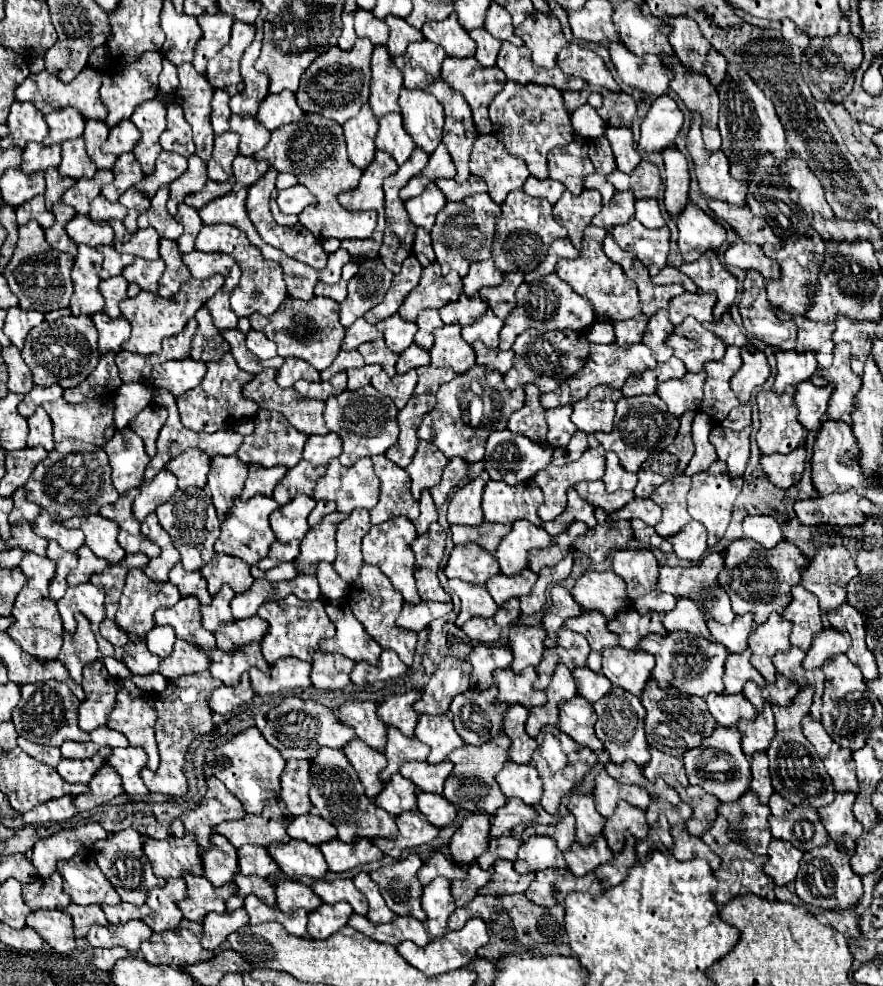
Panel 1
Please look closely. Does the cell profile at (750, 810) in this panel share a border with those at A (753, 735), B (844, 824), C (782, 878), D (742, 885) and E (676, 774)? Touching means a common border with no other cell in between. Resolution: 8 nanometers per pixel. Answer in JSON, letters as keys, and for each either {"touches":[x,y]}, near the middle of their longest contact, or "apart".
{"A":"apart","B":"apart","C":{"touches":[768,847]},"D":{"touches":[736,840]},"E":"apart"}

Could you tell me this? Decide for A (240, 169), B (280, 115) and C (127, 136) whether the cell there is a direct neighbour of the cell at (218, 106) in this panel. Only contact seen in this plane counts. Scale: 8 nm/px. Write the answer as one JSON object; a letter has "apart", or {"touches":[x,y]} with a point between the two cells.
{"A":"apart","B":"apart","C":"apart"}

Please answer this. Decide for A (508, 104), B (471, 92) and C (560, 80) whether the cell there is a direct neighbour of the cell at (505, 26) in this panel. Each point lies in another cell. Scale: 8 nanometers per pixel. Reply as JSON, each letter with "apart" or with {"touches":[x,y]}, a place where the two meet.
{"A":"apart","B":"apart","C":{"touches":[511,43]}}

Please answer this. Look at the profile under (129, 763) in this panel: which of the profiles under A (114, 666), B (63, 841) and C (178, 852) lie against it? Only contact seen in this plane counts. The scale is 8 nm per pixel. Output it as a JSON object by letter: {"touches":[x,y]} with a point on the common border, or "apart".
{"A":"apart","B":"apart","C":"apart"}

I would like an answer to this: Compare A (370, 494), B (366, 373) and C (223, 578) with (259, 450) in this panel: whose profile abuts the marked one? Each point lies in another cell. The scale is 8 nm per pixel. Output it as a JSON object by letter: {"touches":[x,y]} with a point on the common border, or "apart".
{"A":"apart","B":"apart","C":"apart"}

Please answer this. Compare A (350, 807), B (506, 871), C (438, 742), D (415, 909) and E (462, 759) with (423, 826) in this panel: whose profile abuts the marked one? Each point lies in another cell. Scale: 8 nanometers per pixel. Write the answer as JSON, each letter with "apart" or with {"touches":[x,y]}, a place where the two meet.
{"A":{"touches":[390,837]},"B":"apart","C":"apart","D":{"touches":[406,853]},"E":"apart"}

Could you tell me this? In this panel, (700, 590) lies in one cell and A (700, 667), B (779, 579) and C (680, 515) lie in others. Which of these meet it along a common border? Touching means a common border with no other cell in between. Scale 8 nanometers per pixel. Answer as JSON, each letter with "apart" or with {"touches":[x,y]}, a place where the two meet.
{"A":"apart","B":{"touches":[723,587]},"C":"apart"}

